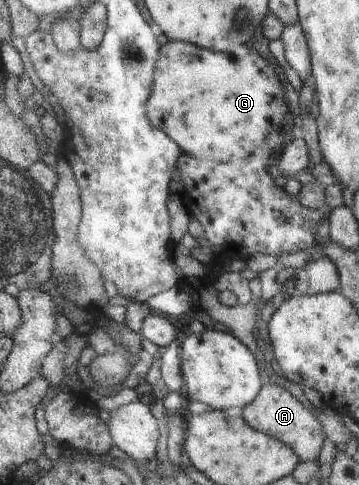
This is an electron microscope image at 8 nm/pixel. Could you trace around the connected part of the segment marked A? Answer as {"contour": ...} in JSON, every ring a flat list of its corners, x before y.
{"contour":[[267,383,258,395,258,399,243,410,243,416,257,430,280,439,280,441,286,441,292,449,296,449,301,454,302,461,316,461,326,445,327,433,323,423,318,421,314,412,306,407,290,389,284,389,278,383]]}

